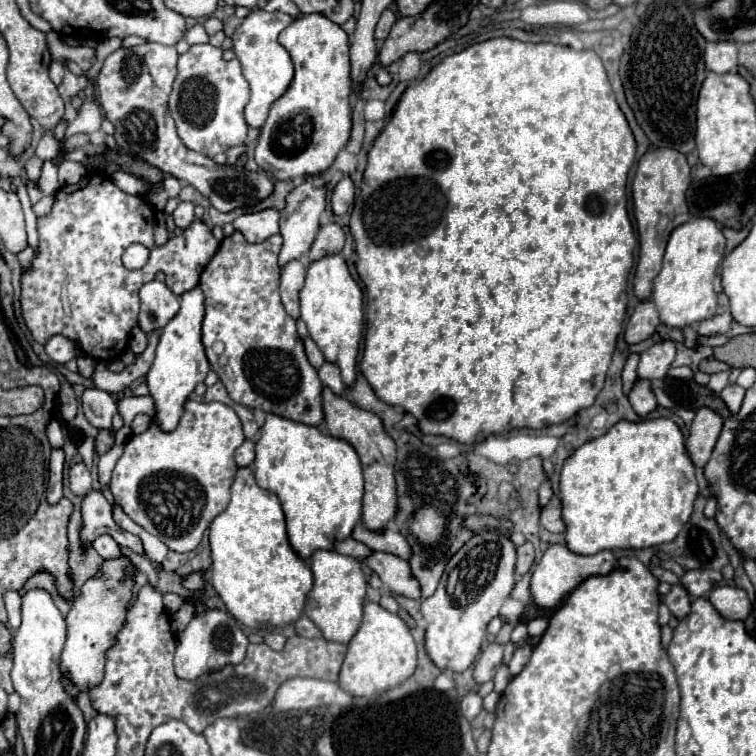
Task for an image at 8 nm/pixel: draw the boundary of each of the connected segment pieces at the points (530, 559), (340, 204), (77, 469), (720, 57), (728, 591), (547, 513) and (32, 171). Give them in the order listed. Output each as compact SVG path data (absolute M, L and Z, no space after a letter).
M524 543L522 547L518 547L518 559L516 559L516 575L522 577L530 571L534 563L534 547L532 543Z
M344 177L332 193L332 199L330 199L332 213L344 215L352 207L352 203L354 203L354 183L350 181L350 177Z
M84 463L70 467L70 489L74 495L80 495L80 497L84 497L92 489L90 471L84 467Z
M708 43L706 45L706 69L714 73L730 73L736 69L738 45L736 43Z
M730 585L712 589L708 601L710 601L710 603L720 611L720 615L724 615L726 619L746 619L748 613L750 613L750 609L752 609L746 591L740 589L740 587L730 587Z
M554 495L548 505L540 507L540 523L544 529L552 531L552 533L562 533L566 527L564 527L564 521L562 521L562 515L560 515L560 497Z
M30 157L30 159L26 161L24 169L26 169L26 173L28 173L28 179L36 185L38 179L40 179L40 173L42 173L42 161L40 161L38 157Z

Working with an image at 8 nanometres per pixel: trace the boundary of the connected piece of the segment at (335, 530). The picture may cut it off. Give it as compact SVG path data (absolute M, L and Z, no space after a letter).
M268 413L266 423L260 429L260 439L256 441L256 461L254 461L254 475L256 483L262 489L270 489L278 495L284 517L286 517L286 531L288 541L300 559L308 559L318 549L334 551L334 541L348 539L352 529L362 519L362 495L364 495L364 479L362 467L356 451L344 439L336 439L326 435L318 427L310 427L304 423L296 423L278 415Z

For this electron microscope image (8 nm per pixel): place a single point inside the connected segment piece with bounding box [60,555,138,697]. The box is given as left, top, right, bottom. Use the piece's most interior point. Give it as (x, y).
(96, 615)

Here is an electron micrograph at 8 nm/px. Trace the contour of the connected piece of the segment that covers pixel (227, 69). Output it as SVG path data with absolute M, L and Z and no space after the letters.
M192 45L178 59L178 75L170 93L170 113L178 127L180 141L190 149L206 157L228 151L234 145L242 145L248 133L244 121L244 107L250 99L248 83L242 75L238 59L224 61L222 49L206 45Z

